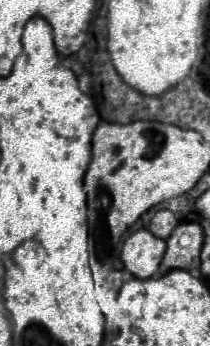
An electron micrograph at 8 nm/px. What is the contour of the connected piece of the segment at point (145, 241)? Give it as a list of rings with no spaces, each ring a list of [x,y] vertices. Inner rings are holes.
[[[138,229],[122,243],[120,257],[134,277],[148,279],[158,273],[165,251],[164,239],[158,239],[148,229]]]

